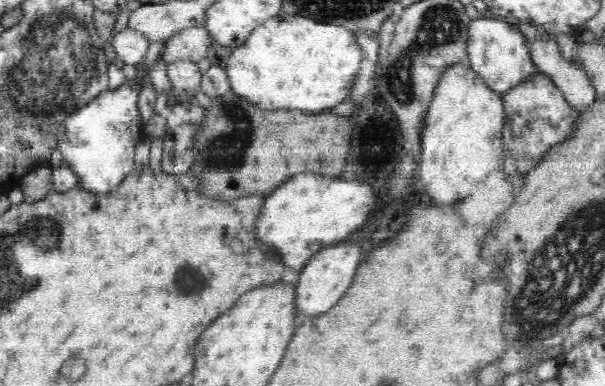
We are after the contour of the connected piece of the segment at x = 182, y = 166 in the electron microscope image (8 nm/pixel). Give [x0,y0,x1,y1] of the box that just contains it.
[161,102,205,174]

